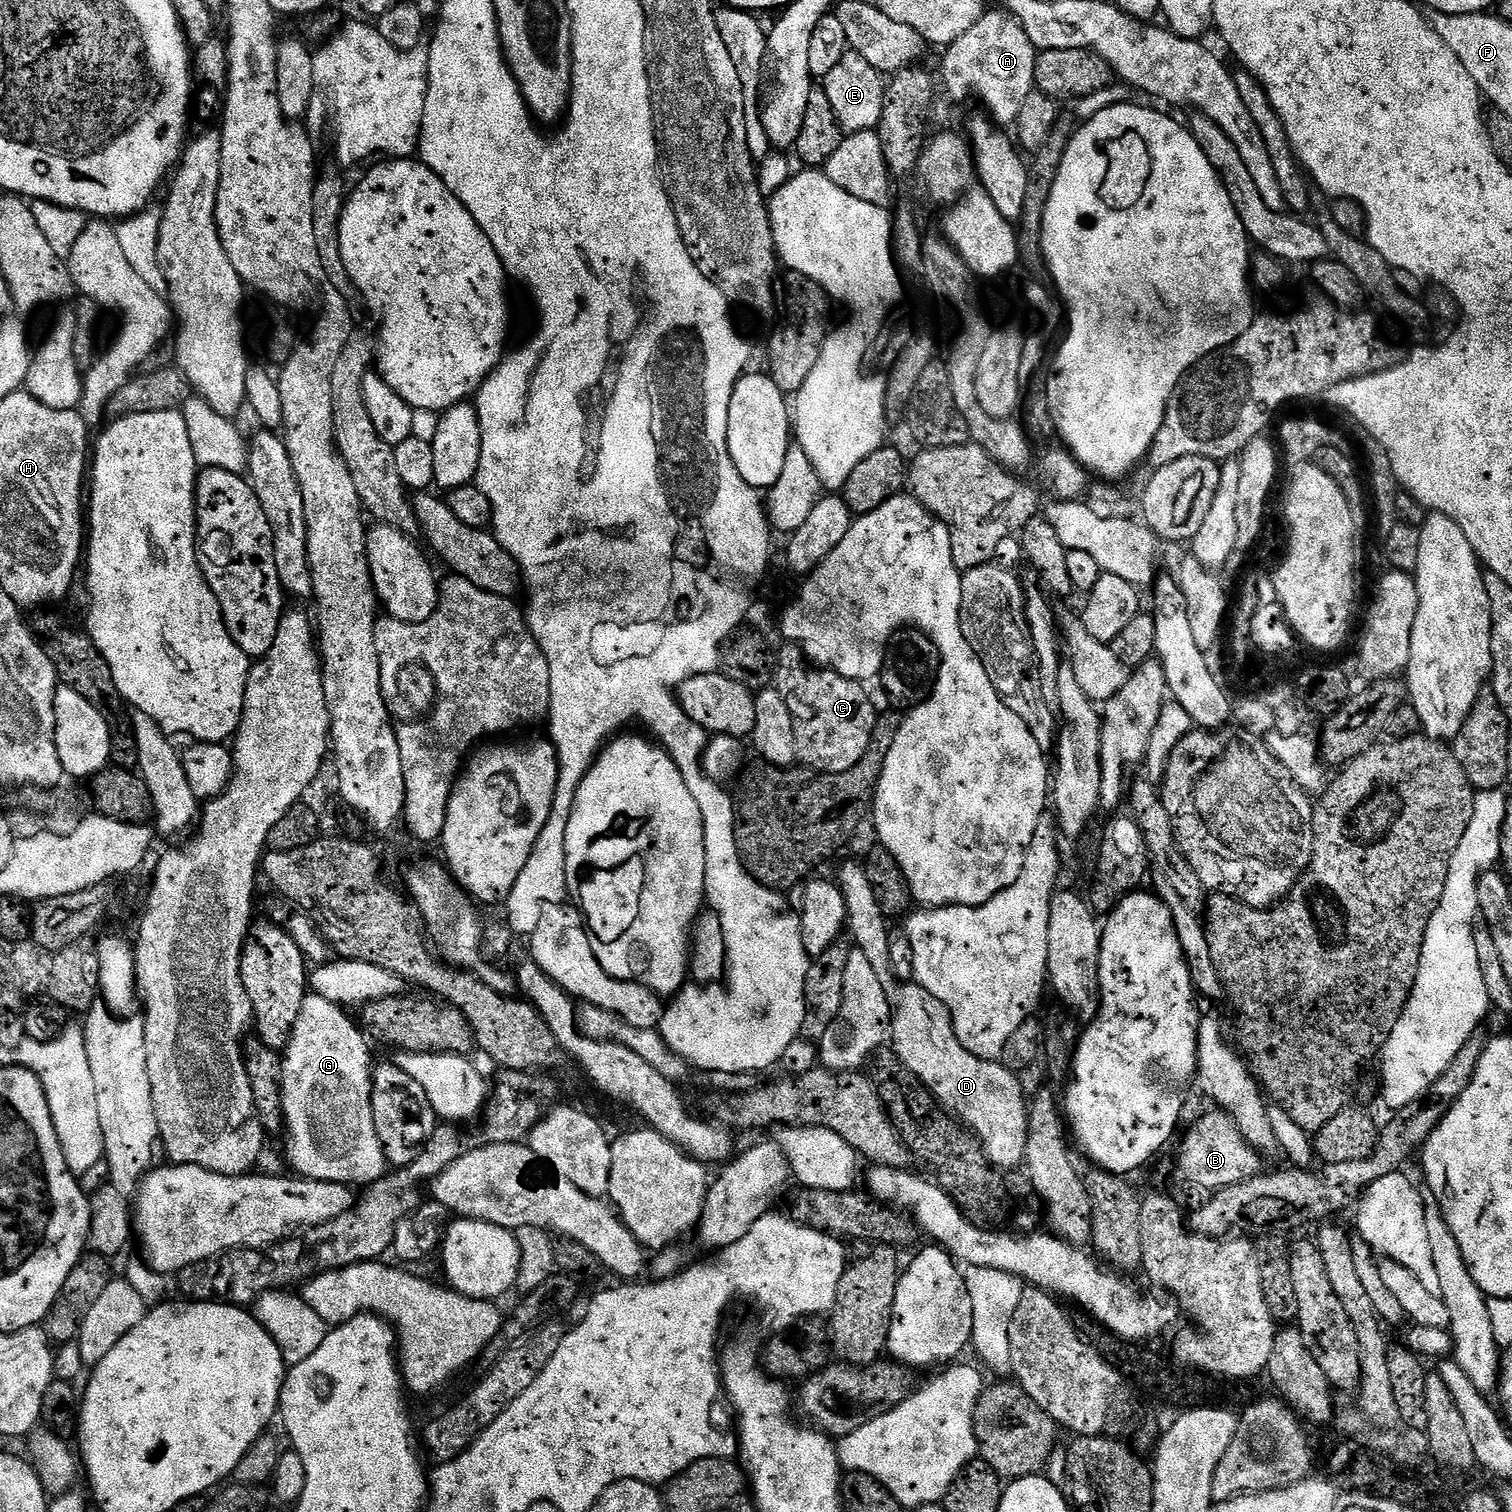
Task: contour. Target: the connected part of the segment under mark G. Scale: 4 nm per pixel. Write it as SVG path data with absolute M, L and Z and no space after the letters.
M315 994L305 995L302 1002L302 1010L298 1014L298 1022L292 1028L292 1035L288 1037L288 1046L283 1049L280 1061L280 1110L284 1128L288 1131L288 1160L292 1163L291 1171L305 1180L329 1180L335 1184L371 1185L389 1171L390 1165L382 1146L378 1142L378 1134L374 1130L374 1118L372 1117L372 1074L374 1063L368 1057L368 1044L364 1041L365 1033L358 1027L357 1021L348 1017L349 1013L339 1004L331 1004L326 998Z

